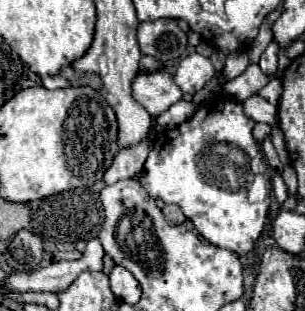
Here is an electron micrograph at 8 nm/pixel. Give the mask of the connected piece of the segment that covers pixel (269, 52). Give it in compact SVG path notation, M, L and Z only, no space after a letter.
M271 42L267 46L267 50L263 52L261 60L259 60L259 68L269 74L269 76L275 76L277 74L277 52L279 52L279 44L277 42Z

